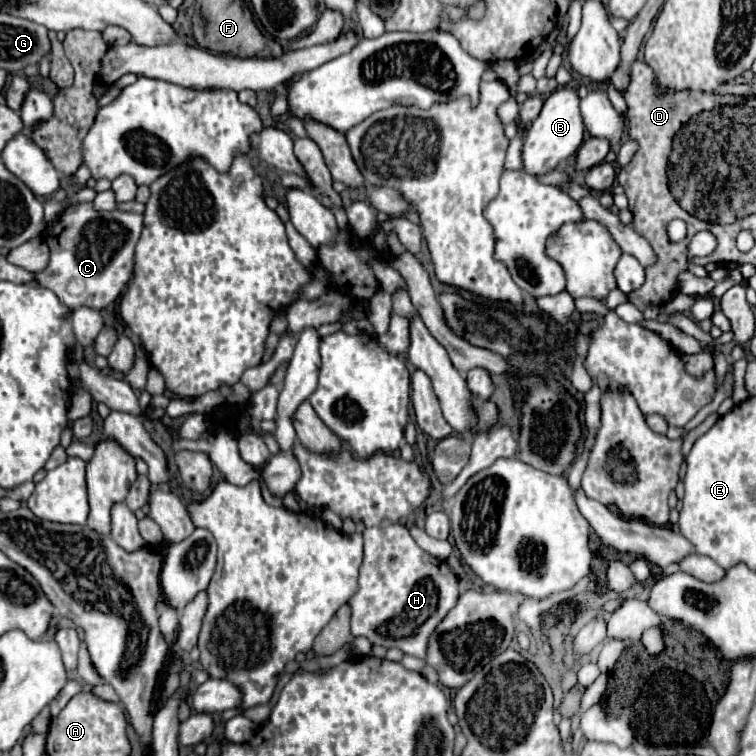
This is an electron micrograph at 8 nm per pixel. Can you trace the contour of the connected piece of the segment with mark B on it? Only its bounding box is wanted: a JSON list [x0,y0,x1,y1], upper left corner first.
[522,88,584,176]

